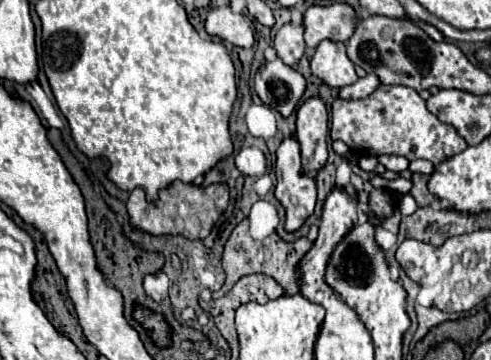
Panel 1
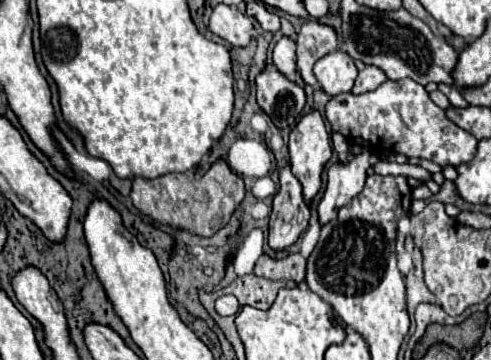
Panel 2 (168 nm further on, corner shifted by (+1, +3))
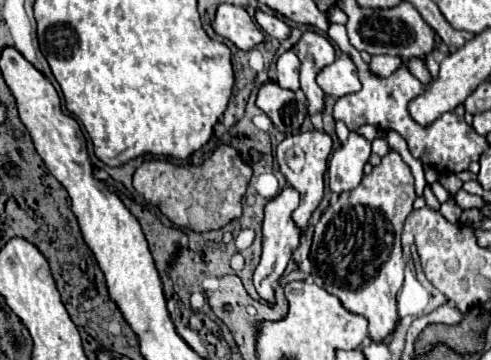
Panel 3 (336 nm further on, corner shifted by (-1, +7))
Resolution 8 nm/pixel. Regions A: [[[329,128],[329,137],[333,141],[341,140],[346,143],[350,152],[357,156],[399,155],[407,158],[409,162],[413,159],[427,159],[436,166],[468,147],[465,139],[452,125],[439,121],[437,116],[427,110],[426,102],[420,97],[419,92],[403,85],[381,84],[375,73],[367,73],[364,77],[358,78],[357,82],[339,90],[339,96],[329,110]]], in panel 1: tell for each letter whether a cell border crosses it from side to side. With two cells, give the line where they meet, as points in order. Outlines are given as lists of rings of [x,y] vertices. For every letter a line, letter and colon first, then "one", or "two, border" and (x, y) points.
A: two, border (380, 84), (365, 98), (338, 98)

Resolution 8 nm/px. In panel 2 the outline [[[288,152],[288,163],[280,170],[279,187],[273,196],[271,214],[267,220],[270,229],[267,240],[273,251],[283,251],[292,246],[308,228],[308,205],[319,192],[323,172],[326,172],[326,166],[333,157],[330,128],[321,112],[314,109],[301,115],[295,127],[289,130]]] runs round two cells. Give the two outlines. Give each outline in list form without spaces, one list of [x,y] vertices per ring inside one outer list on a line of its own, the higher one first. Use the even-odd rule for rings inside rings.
[[[314,109],[312,112],[308,112],[308,114],[301,115],[295,127],[289,130],[288,152],[289,166],[294,176],[302,183],[306,202],[310,203],[321,188],[323,172],[326,172],[326,166],[328,166],[329,160],[334,153],[331,145],[330,128],[328,128],[326,119],[321,115],[321,112]]]
[[[289,163],[280,170],[279,176],[279,187],[267,220],[270,229],[267,240],[273,251],[283,251],[296,243],[310,220],[310,207],[302,183],[294,176]]]

